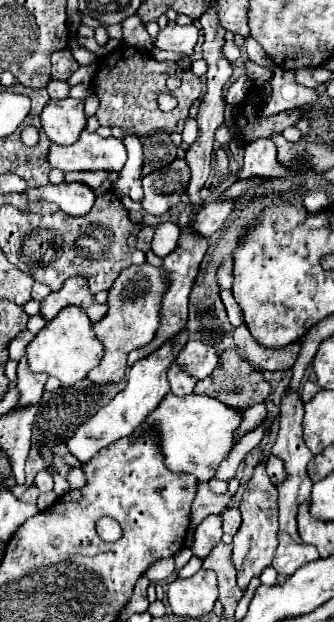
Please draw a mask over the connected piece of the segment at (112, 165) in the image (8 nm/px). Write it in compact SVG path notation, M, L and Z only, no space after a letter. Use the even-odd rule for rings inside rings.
M83 132L73 146L51 144L49 164L63 172L71 170L103 170L119 172L125 164L125 146L119 138L101 138L99 134Z

